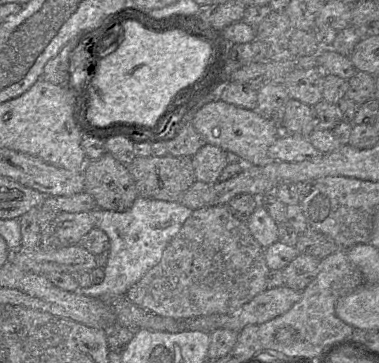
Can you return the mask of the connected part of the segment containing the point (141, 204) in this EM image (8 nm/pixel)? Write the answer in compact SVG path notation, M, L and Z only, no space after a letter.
M138 196L124 212L95 208L95 227L103 230L110 240L109 259L102 283L81 289L94 298L121 298L161 259L162 254L192 214L181 202L157 200Z

